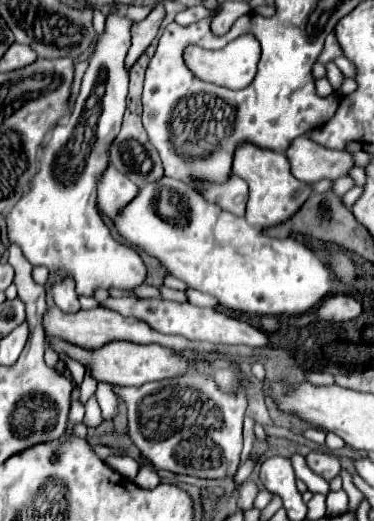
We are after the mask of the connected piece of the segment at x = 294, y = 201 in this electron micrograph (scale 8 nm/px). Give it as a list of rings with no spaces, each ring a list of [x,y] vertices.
[[[244,142],[236,146],[232,172],[248,182],[250,186],[250,200],[246,208],[246,220],[258,228],[268,228],[274,224],[280,224],[286,220],[286,216],[292,216],[310,196],[312,188],[306,182],[300,182],[292,176],[290,164],[282,152],[258,148],[256,144]]]

